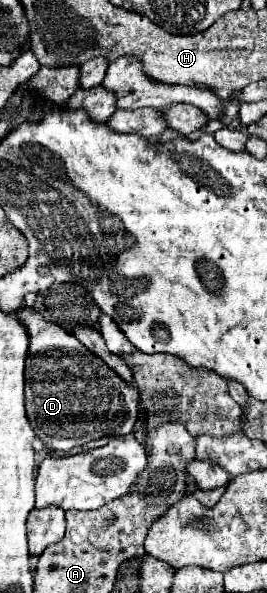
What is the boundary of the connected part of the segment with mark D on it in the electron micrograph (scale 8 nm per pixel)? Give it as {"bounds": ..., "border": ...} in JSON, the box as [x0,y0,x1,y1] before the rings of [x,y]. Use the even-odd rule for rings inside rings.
{"bounds":[19,307,139,451],"border":[[[31,307],[21,309],[19,317],[31,335],[25,369],[25,407],[35,435],[55,451],[69,451],[101,437],[131,435],[139,401],[135,385],[123,383],[99,357],[79,351],[81,343],[71,333],[45,321]]]}

